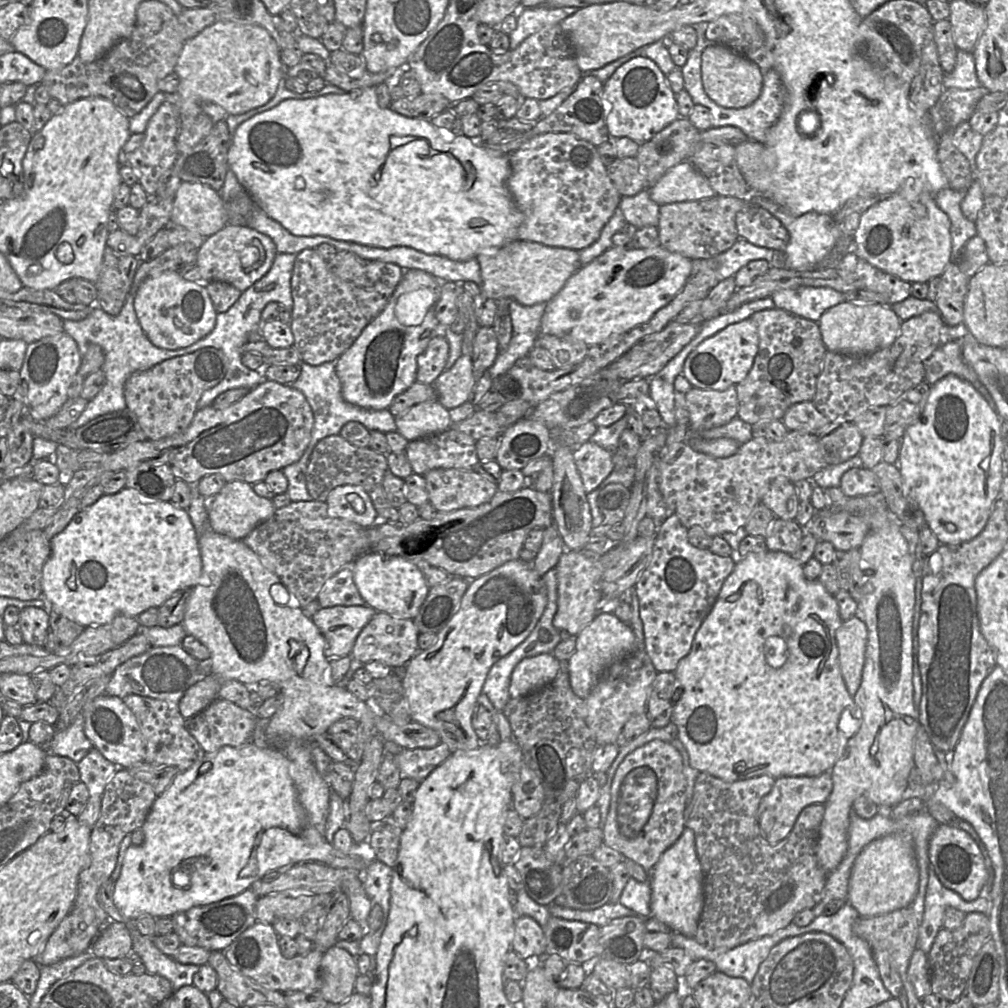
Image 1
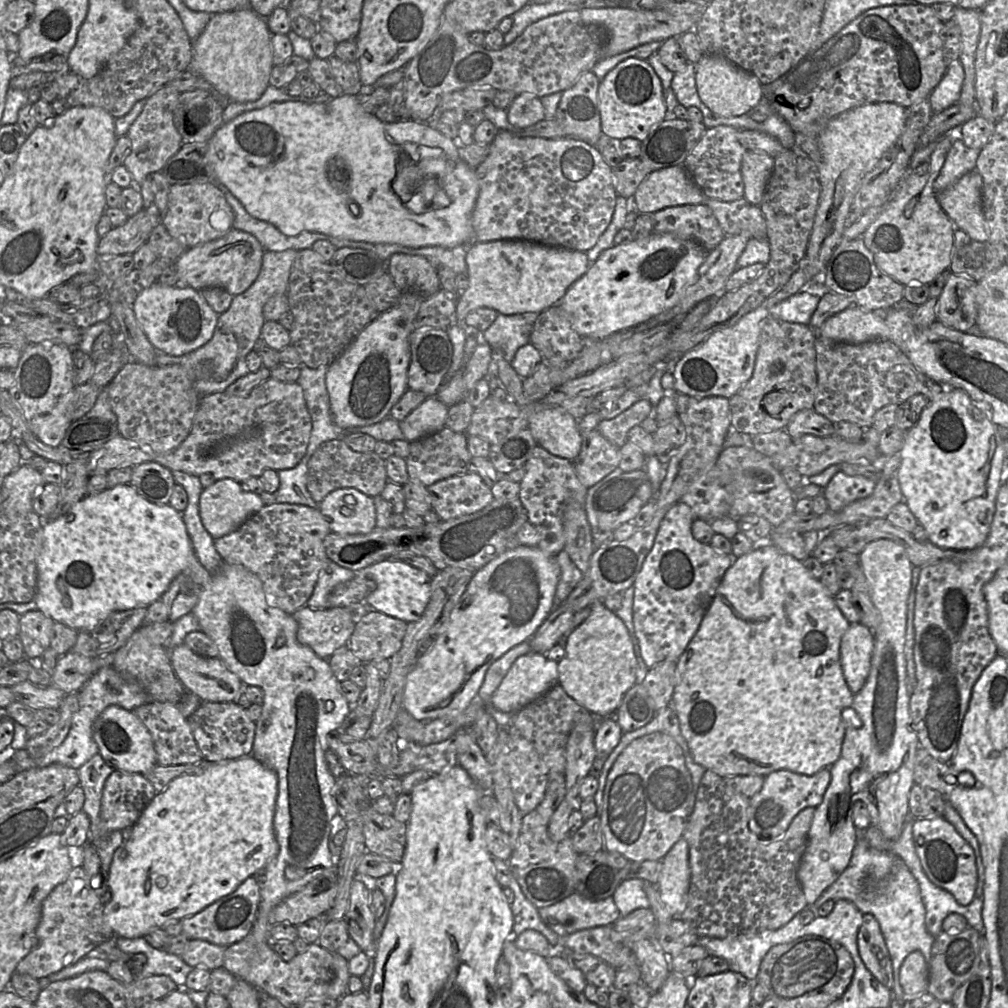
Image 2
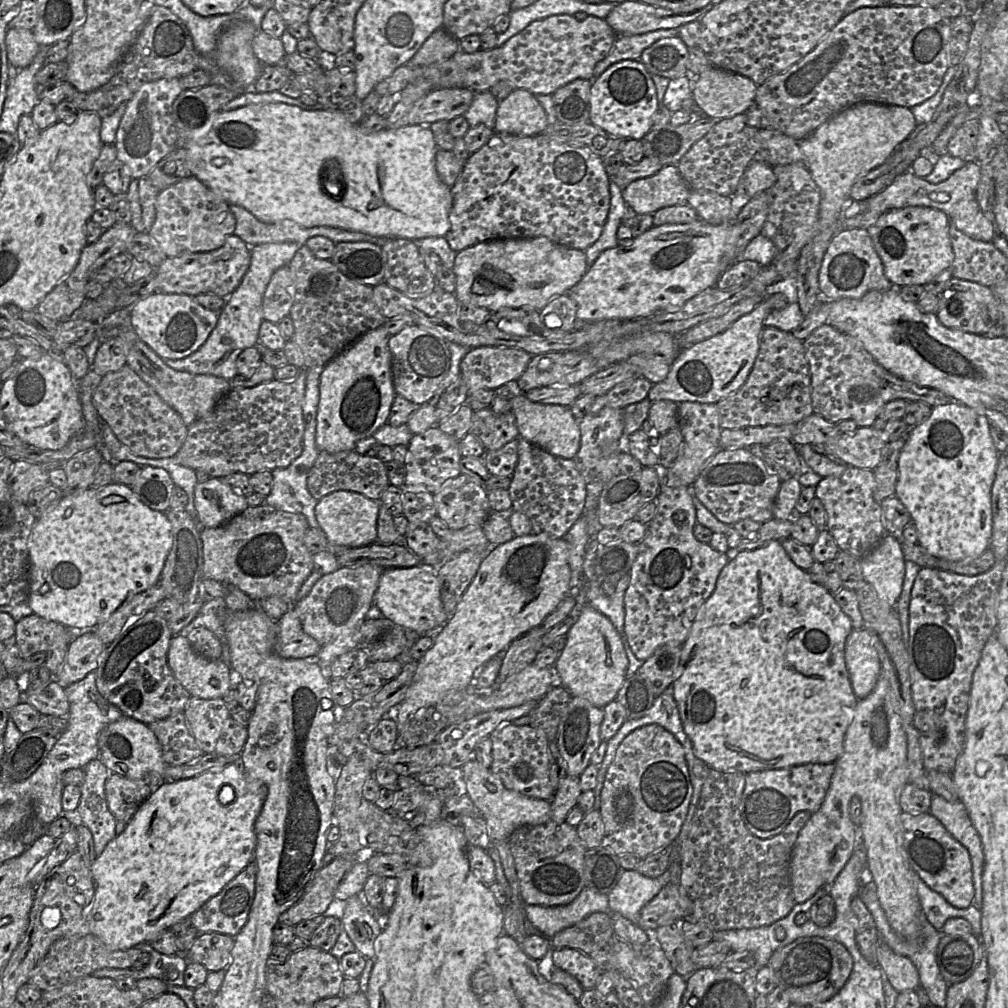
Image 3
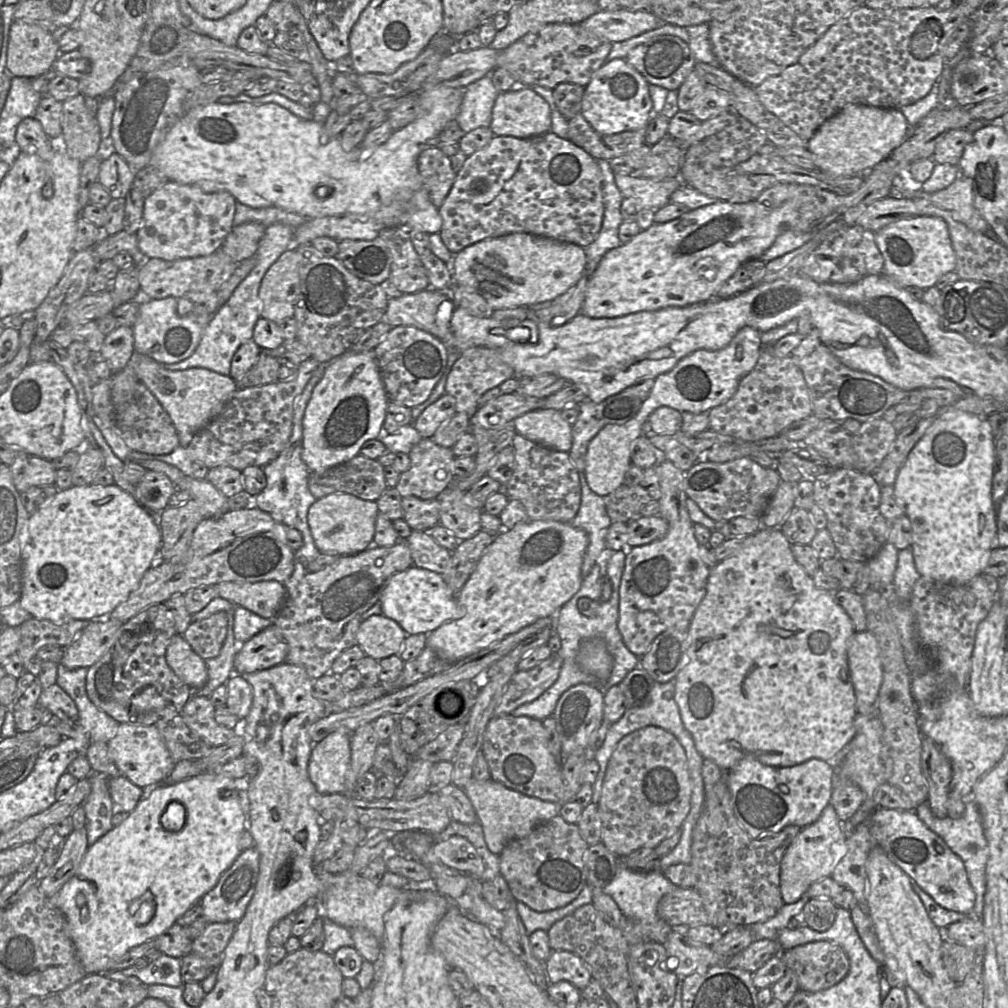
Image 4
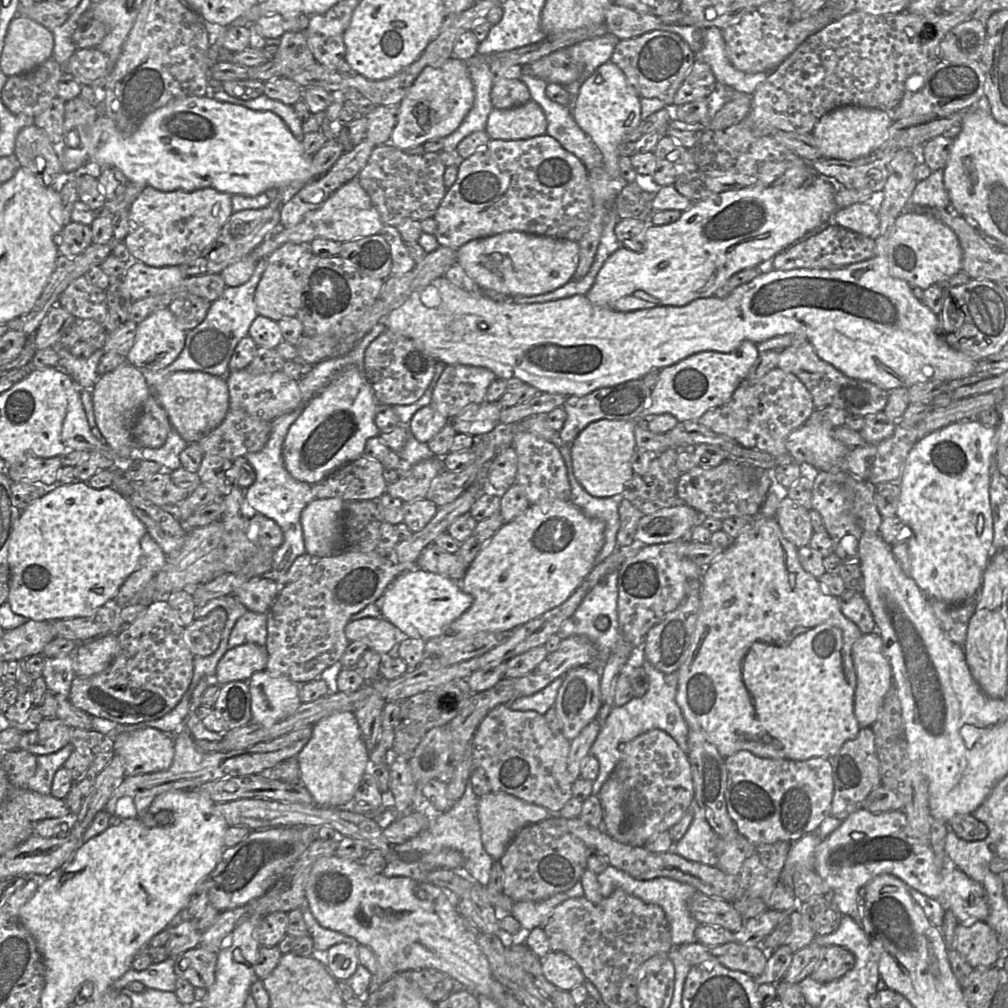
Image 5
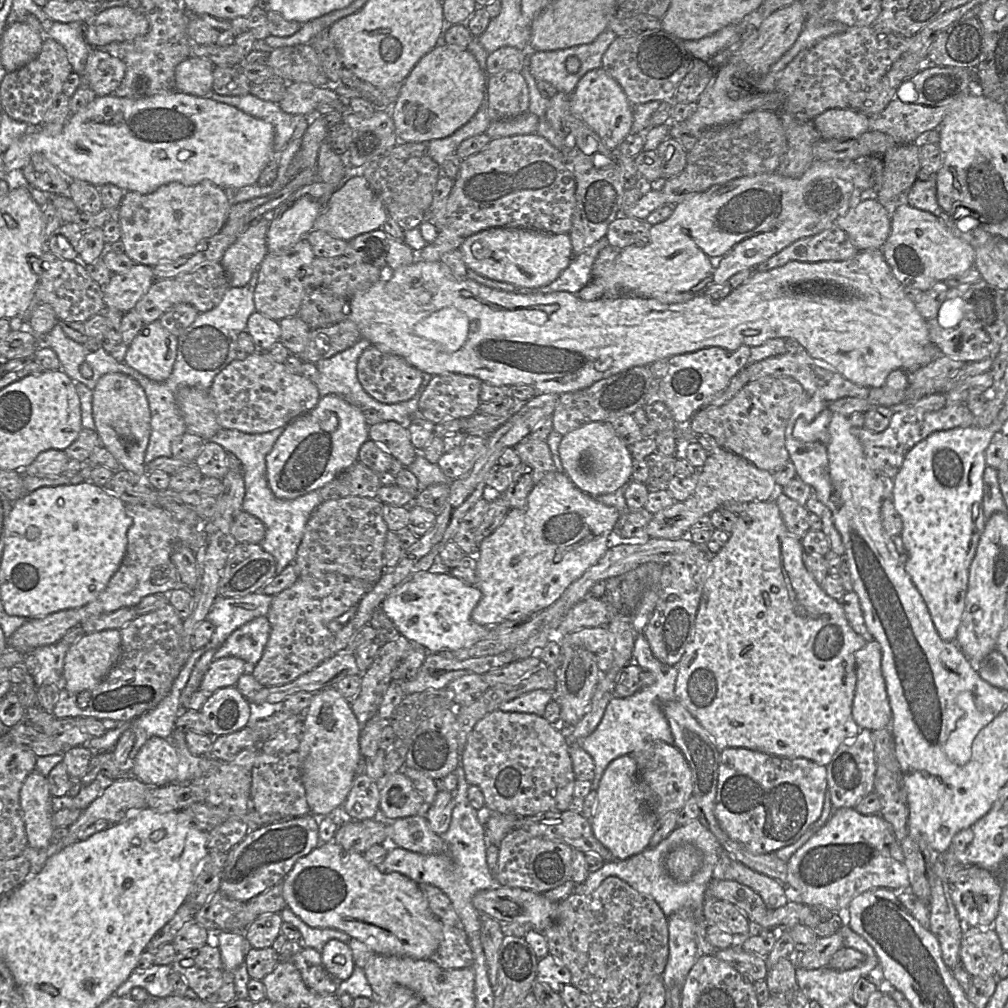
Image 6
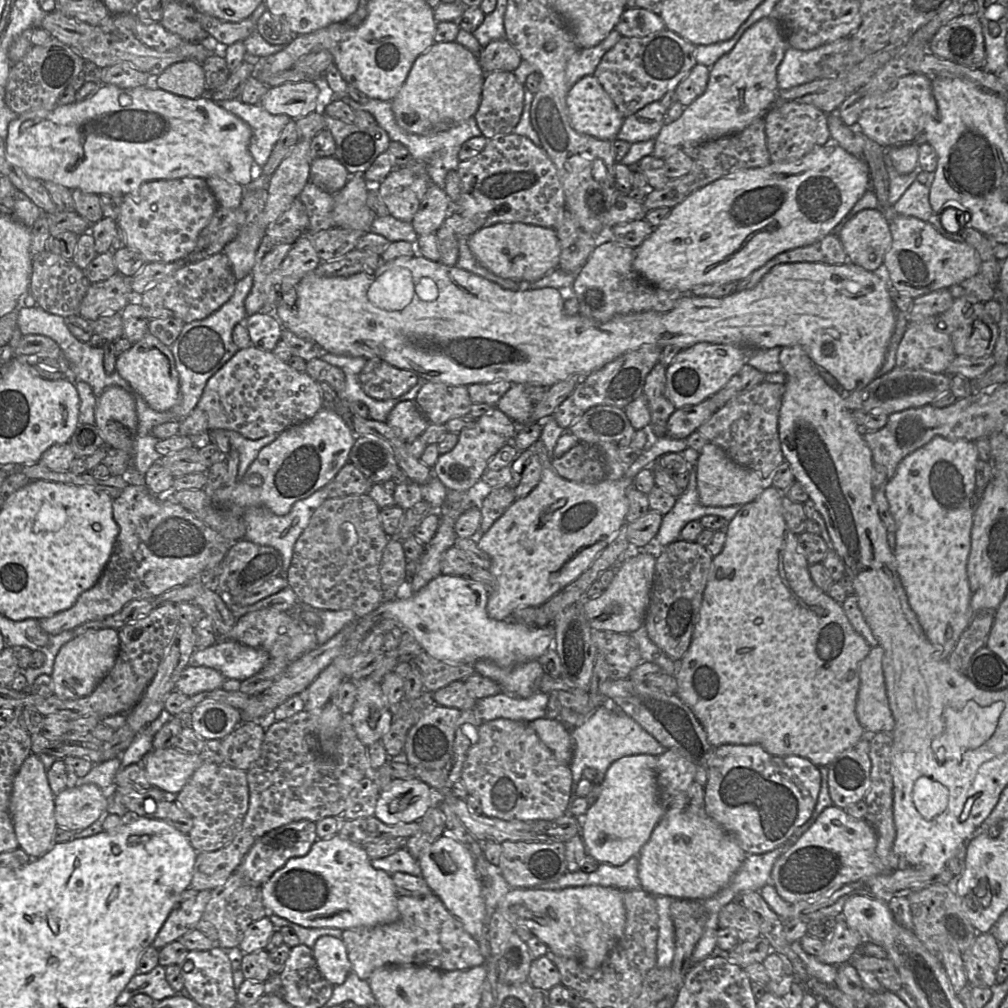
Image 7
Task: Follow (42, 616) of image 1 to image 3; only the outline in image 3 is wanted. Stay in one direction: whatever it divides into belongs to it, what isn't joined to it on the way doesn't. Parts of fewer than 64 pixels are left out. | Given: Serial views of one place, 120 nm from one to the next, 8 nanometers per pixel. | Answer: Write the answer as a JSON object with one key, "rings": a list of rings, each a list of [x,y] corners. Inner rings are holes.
{"rings":[[[34,613],[16,623],[14,643],[19,647],[24,660],[35,653],[47,652],[60,644],[71,641],[72,630],[67,626]]]}

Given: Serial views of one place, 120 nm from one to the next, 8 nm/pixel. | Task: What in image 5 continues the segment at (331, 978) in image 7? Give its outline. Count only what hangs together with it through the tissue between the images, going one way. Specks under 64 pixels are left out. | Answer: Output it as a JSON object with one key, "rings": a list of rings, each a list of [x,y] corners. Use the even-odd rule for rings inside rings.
{"rings":[[[334,944],[320,956],[323,957],[325,965],[337,981],[348,980],[359,965],[357,944]]]}

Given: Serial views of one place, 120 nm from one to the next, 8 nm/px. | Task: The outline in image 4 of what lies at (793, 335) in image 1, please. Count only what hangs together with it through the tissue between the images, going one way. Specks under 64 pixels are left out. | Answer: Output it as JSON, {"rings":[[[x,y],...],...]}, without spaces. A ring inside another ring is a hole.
{"rings":[[[762,346],[755,367],[740,380],[735,394],[708,411],[708,429],[738,440],[754,442],[776,437],[790,424],[812,413],[808,386],[791,355],[776,357],[771,346]]]}

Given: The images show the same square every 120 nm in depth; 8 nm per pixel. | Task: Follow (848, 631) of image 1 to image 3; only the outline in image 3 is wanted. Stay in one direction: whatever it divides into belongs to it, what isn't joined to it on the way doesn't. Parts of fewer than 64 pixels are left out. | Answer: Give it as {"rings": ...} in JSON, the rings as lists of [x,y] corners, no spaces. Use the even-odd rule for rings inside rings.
{"rings":[[[853,629],[845,642],[845,663],[853,692],[858,700],[866,698],[880,676],[880,662],[871,633]]]}

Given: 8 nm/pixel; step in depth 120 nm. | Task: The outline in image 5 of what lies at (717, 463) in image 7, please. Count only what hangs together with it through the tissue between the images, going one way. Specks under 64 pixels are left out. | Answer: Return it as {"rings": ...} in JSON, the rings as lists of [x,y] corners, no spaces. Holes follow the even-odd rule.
{"rings":[[[685,503],[644,515],[637,526],[635,541],[646,545],[688,540],[692,528],[700,524],[700,513]]]}

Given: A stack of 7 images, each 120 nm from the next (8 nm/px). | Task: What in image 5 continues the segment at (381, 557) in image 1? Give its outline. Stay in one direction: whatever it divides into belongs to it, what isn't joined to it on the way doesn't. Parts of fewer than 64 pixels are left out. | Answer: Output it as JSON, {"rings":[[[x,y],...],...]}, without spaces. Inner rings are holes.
{"rings":[[[414,567],[394,579],[383,594],[380,609],[382,617],[391,622],[402,637],[424,641],[447,633],[450,624],[467,611],[473,597],[465,593],[460,582],[454,582],[442,575]]]}

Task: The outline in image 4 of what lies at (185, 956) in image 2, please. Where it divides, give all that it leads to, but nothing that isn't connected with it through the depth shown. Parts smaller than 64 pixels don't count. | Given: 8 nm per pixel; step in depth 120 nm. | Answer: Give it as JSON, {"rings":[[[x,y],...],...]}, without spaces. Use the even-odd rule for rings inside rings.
{"rings":[[[236,922],[209,923],[192,943],[192,952],[205,958],[216,970],[223,961],[224,951],[236,929]]]}

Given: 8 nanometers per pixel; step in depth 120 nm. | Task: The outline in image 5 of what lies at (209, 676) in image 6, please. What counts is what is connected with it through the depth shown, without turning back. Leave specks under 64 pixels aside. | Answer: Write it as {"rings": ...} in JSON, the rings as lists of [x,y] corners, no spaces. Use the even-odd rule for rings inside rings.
{"rings":[[[247,643],[234,647],[228,650],[217,664],[217,684],[249,680],[254,673],[265,670],[267,661],[268,652],[265,645]]]}

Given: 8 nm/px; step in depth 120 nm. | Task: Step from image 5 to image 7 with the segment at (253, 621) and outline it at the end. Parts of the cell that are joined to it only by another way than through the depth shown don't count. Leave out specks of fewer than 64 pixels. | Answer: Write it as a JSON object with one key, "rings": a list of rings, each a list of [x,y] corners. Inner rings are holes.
{"rings":[[[221,641],[192,654],[194,666],[205,666],[221,672],[227,679],[241,682],[260,672],[269,661],[269,654],[238,641]]]}

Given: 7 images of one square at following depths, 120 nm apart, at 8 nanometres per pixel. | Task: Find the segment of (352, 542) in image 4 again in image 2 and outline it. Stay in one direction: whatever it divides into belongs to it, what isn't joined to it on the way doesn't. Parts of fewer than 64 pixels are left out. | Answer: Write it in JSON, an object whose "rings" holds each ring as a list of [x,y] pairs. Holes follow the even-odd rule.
{"rings":[[[354,488],[332,491],[318,508],[332,533],[368,534],[376,527],[373,498]]]}

